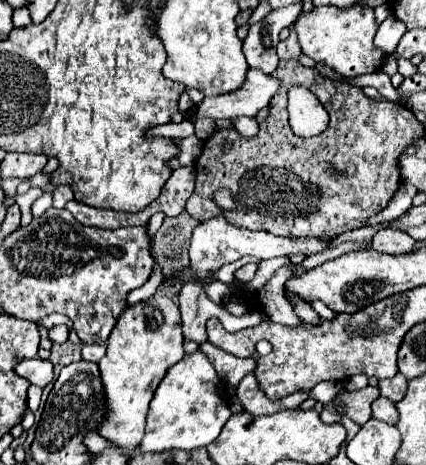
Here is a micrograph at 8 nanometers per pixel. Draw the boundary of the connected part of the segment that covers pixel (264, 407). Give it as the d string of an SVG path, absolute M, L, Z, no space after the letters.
M250 373L239 383L237 397L239 397L239 401L247 413L251 413L253 417L263 417L263 415L275 415L275 413L285 411L285 409L297 409L299 403L307 399L307 391L293 393L293 395L279 399L279 401L271 401L257 387L257 377L254 373Z

